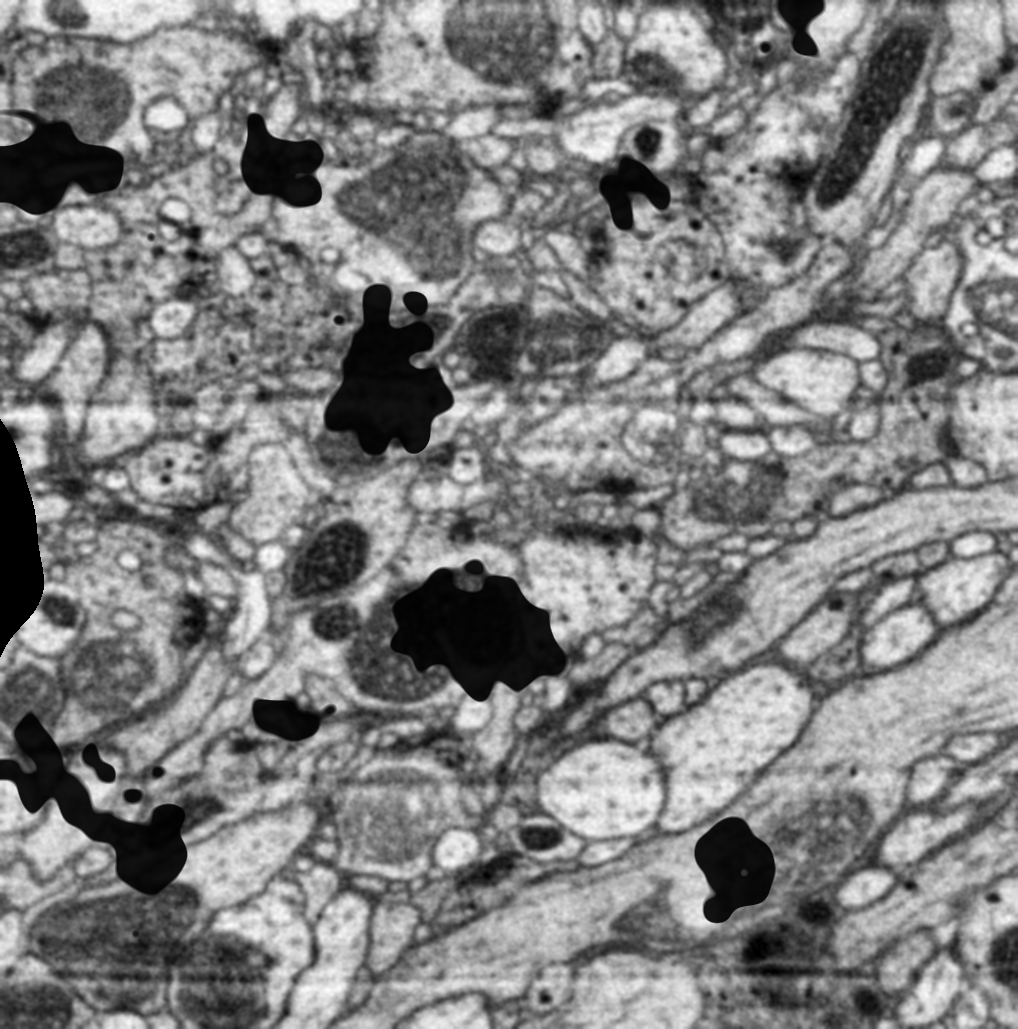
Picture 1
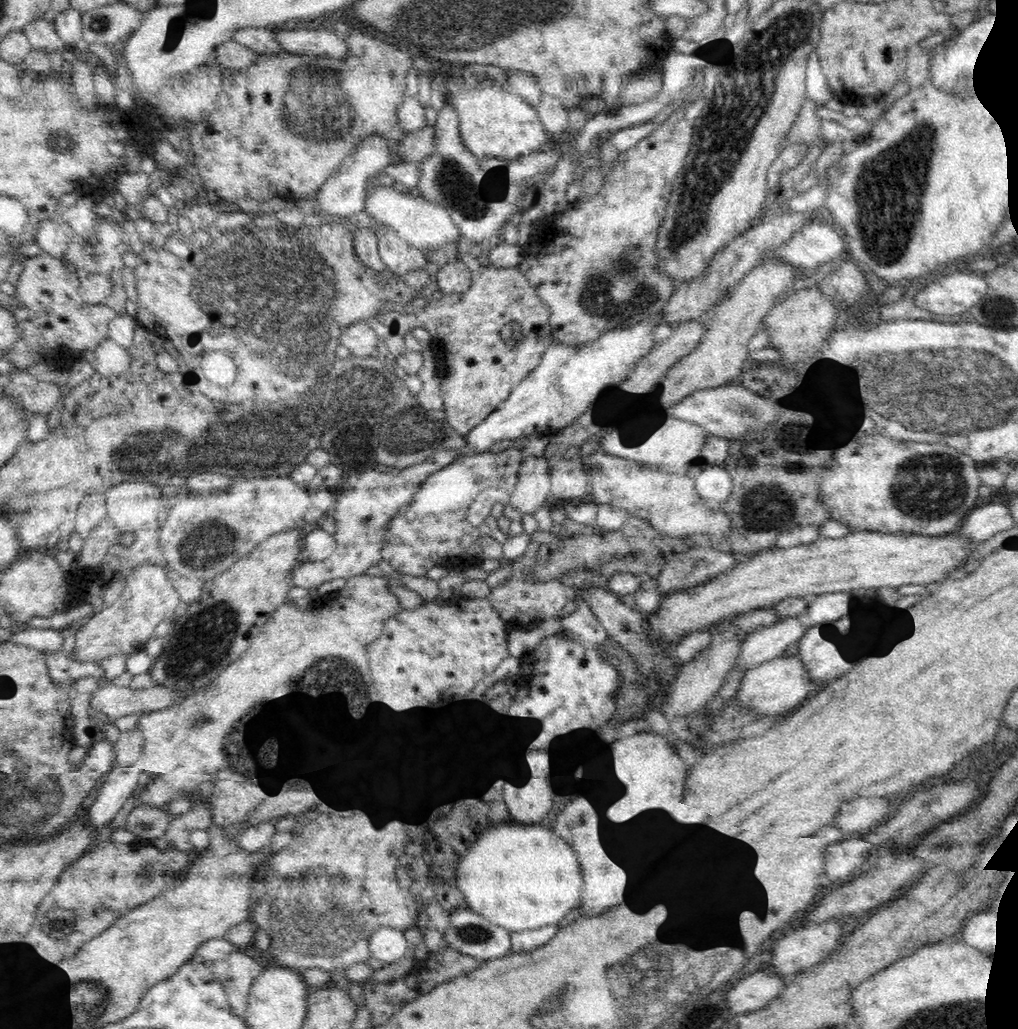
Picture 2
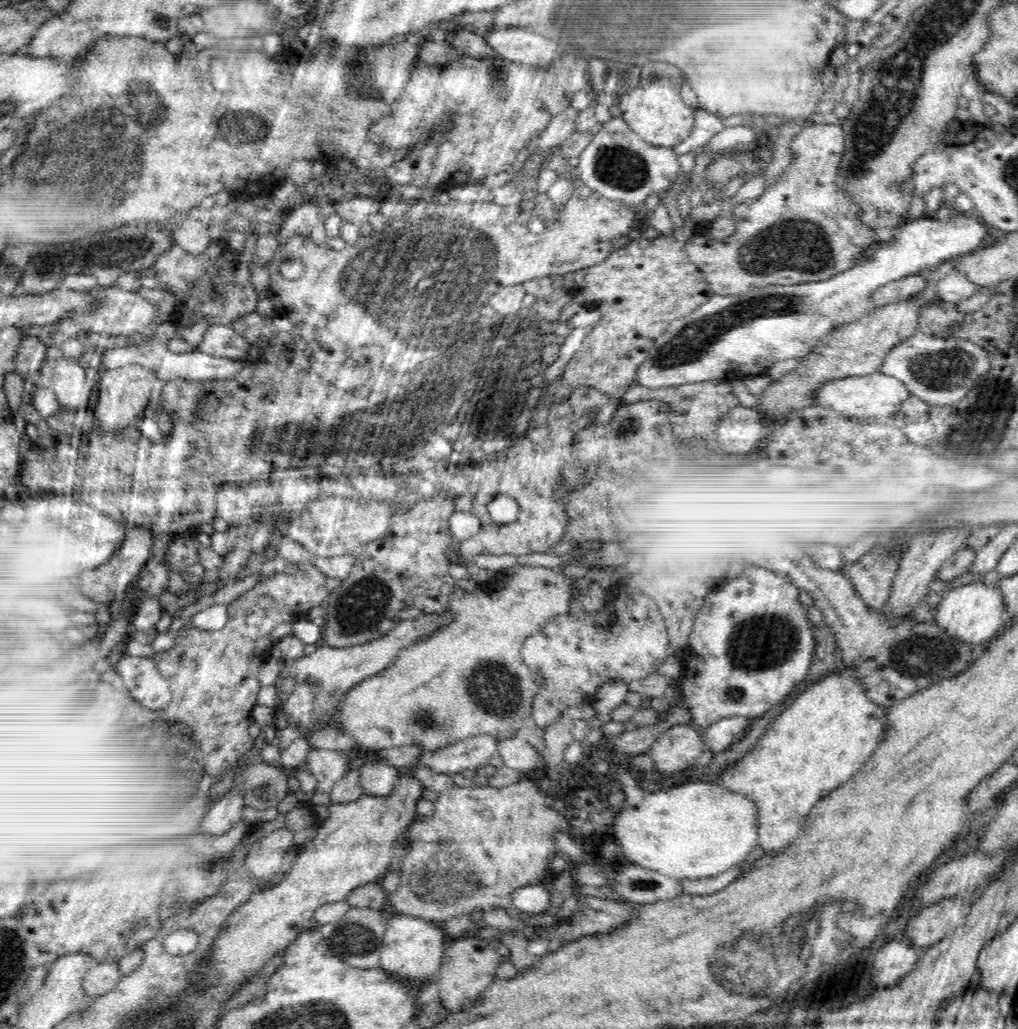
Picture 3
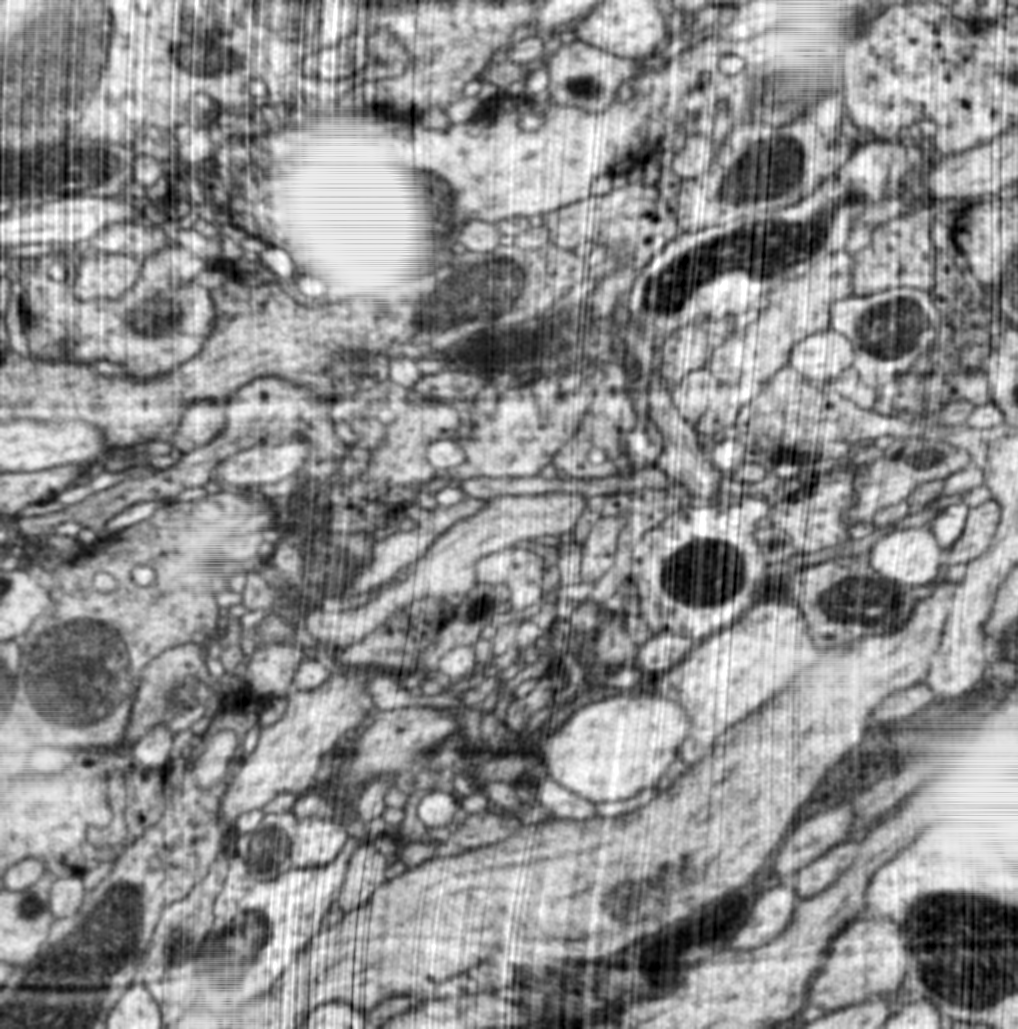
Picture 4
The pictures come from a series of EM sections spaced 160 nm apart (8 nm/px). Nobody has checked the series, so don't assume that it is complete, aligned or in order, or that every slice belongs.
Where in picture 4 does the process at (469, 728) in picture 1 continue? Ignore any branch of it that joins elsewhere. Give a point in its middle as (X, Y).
(458, 661)

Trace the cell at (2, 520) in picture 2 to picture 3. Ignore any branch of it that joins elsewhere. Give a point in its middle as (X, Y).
(104, 585)

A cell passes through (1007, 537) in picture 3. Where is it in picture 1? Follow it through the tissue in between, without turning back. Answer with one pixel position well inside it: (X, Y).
(892, 596)

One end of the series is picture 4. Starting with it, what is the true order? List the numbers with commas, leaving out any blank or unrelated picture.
4, 3, 2, 1

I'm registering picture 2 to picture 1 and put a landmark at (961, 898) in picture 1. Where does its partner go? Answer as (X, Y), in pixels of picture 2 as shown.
(887, 983)

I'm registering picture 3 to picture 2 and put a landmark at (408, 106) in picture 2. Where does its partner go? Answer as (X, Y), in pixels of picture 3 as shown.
(585, 100)

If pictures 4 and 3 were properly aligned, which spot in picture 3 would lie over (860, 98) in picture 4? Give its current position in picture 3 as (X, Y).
(892, 190)

